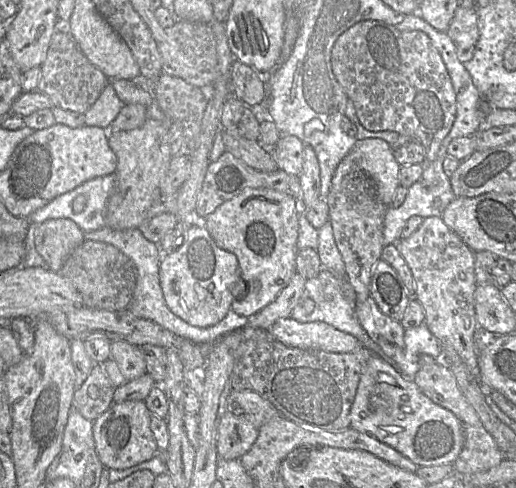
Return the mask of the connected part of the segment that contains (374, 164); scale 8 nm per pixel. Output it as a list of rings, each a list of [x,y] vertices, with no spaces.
[[[379,138],[356,140],[349,153],[353,153],[353,158],[374,182],[378,198],[390,206],[400,185],[401,167],[392,154],[390,144]]]

